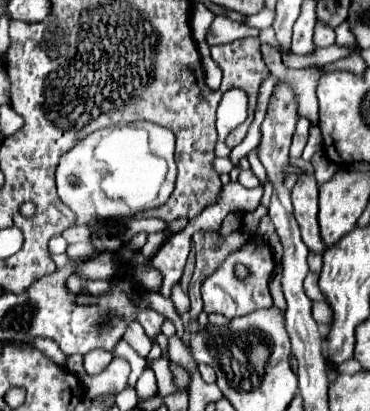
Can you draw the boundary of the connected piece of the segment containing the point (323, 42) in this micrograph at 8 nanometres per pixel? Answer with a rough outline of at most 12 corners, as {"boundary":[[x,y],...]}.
{"boundary":[[316,22],[314,42],[318,48],[334,44],[334,30]]}

